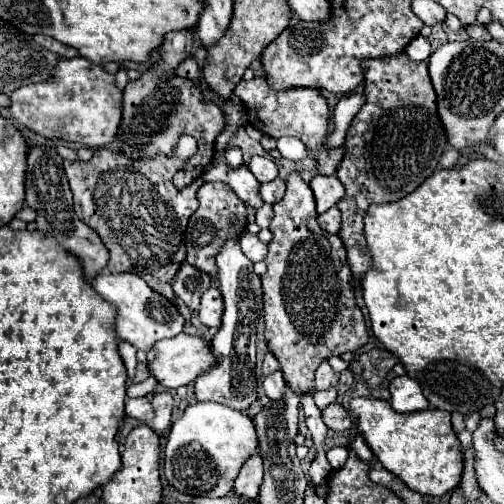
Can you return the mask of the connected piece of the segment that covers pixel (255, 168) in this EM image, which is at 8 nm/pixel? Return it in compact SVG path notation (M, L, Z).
M251 156L251 160L247 162L247 168L253 172L253 176L259 182L269 182L277 178L277 166L269 156Z

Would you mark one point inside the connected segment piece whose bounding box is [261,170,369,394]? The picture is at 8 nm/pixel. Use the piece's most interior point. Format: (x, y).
(310, 311)

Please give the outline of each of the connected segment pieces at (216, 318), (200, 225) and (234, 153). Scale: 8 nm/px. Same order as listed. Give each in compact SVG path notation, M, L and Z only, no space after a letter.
M215 282L211 284L211 288L201 296L201 306L199 306L199 320L205 326L213 326L219 328L221 324L221 314L223 314L223 298L219 288L215 286Z
M207 182L199 188L197 192L197 200L199 200L199 210L195 214L191 214L189 218L189 226L187 226L187 262L197 266L199 270L207 272L209 276L217 274L217 266L215 266L215 254L219 250L219 246L225 242L227 230L229 230L229 220L237 218L243 222L245 228L245 204L235 196L235 192L225 186L223 182Z
M229 148L229 150L225 150L225 164L227 164L229 168L237 168L237 166L243 166L241 150L239 150L239 148Z

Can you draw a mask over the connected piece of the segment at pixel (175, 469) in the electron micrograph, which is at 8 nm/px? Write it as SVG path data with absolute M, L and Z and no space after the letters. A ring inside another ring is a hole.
M191 402L183 416L173 422L165 448L167 482L189 496L227 496L249 454L257 450L253 420L243 412L215 402Z

